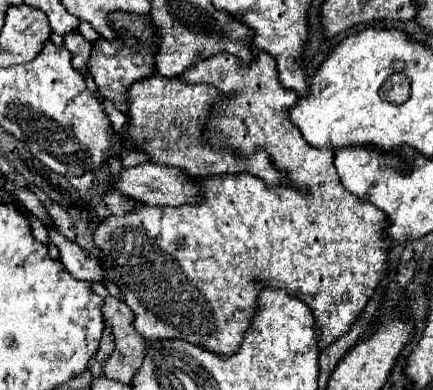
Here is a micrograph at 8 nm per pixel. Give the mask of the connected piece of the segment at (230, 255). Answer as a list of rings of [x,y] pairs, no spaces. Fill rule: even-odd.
[[[264,50],[258,52],[258,56],[252,58],[250,64],[242,64],[240,58],[228,54],[228,52],[218,52],[214,56],[210,56],[208,60],[198,56],[194,60],[194,64],[190,68],[186,68],[186,72],[182,72],[180,76],[176,76],[178,80],[186,82],[186,84],[210,84],[214,86],[216,90],[220,90],[220,102],[216,102],[212,106],[212,116],[210,120],[204,124],[202,128],[202,138],[204,142],[208,142],[214,150],[232,150],[236,156],[240,158],[248,158],[250,154],[256,154],[258,150],[266,150],[270,160],[272,160],[272,166],[280,172],[286,172],[286,184],[282,186],[270,186],[266,182],[262,182],[262,178],[254,176],[254,174],[226,174],[226,176],[216,176],[216,178],[200,178],[198,180],[198,186],[200,186],[200,202],[196,204],[184,204],[180,208],[168,208],[168,206],[148,206],[148,204],[136,204],[130,212],[126,212],[124,216],[116,218],[116,216],[110,216],[106,218],[96,230],[94,230],[94,244],[96,248],[100,250],[98,254],[98,260],[102,264],[102,270],[104,274],[108,276],[108,280],[112,280],[120,292],[122,292],[122,298],[126,302],[126,306],[132,310],[134,314],[134,328],[138,330],[138,334],[142,334],[144,338],[150,338],[150,340],[164,340],[164,338],[182,338],[186,342],[192,342],[192,344],[198,344],[198,346],[204,346],[206,350],[212,350],[212,352],[218,352],[218,354],[224,354],[224,356],[230,356],[234,350],[238,350],[238,346],[242,344],[242,334],[248,330],[250,326],[250,316],[254,312],[254,304],[256,304],[256,296],[258,296],[258,288],[254,286],[254,278],[274,286],[274,288],[284,288],[288,294],[300,298],[314,314],[314,334],[320,336],[320,348],[326,348],[328,344],[332,344],[340,334],[344,334],[350,324],[360,316],[360,312],[364,310],[368,298],[372,296],[380,276],[384,274],[386,270],[386,260],[388,260],[388,250],[392,248],[392,244],[388,240],[384,240],[384,234],[382,230],[386,228],[386,216],[382,216],[382,212],[368,204],[368,202],[362,202],[358,200],[354,194],[348,194],[336,174],[336,168],[332,164],[332,158],[334,158],[334,150],[318,150],[318,148],[312,148],[304,138],[302,134],[296,130],[296,126],[292,124],[290,116],[288,116],[288,108],[292,104],[296,104],[298,100],[298,94],[294,94],[294,90],[286,90],[280,80],[278,80],[278,72],[276,72],[276,62],[274,58],[270,58],[270,54],[264,54]]]

